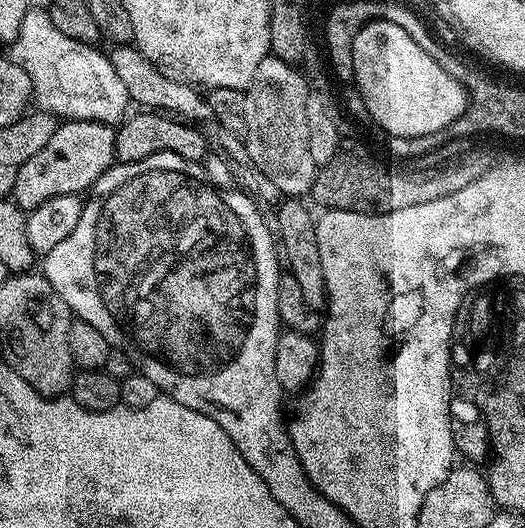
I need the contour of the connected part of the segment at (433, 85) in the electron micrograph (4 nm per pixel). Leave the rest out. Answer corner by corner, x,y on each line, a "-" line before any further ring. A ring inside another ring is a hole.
385,20
369,21
357,30
352,44
352,73
354,87
359,89
359,100
371,115
372,121
389,134
401,138
437,135
465,114
468,96
455,76
450,76
401,28

